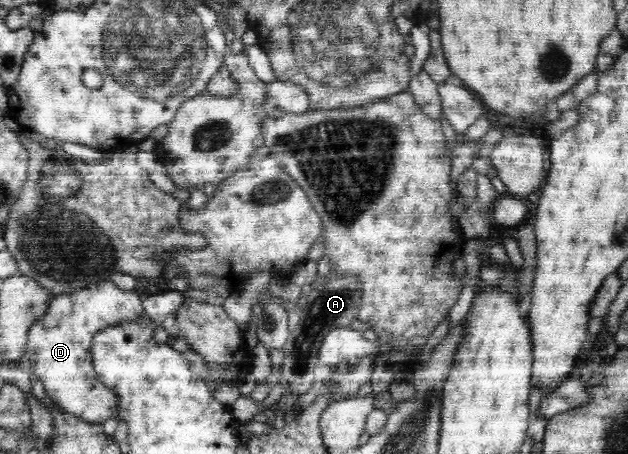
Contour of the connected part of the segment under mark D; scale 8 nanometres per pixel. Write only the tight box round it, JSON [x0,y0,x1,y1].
[26,279,145,424]

